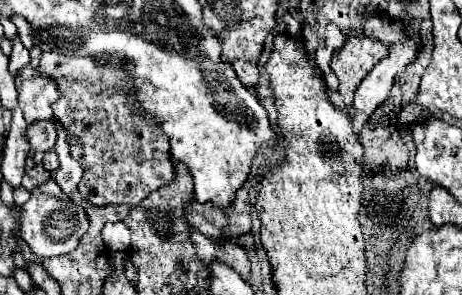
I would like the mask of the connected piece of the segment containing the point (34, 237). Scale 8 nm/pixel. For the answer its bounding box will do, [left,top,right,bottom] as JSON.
[21,179,89,257]

